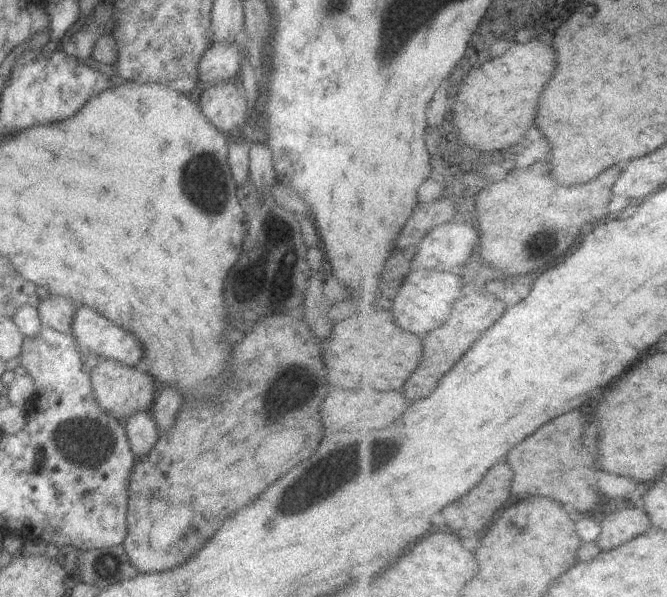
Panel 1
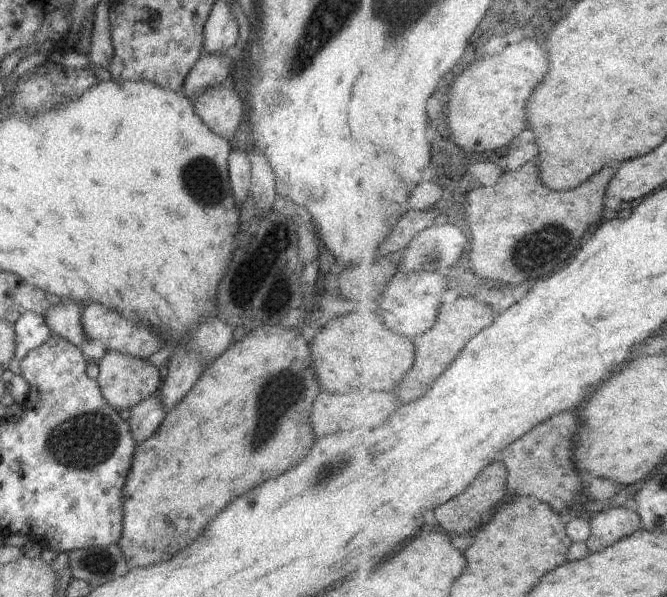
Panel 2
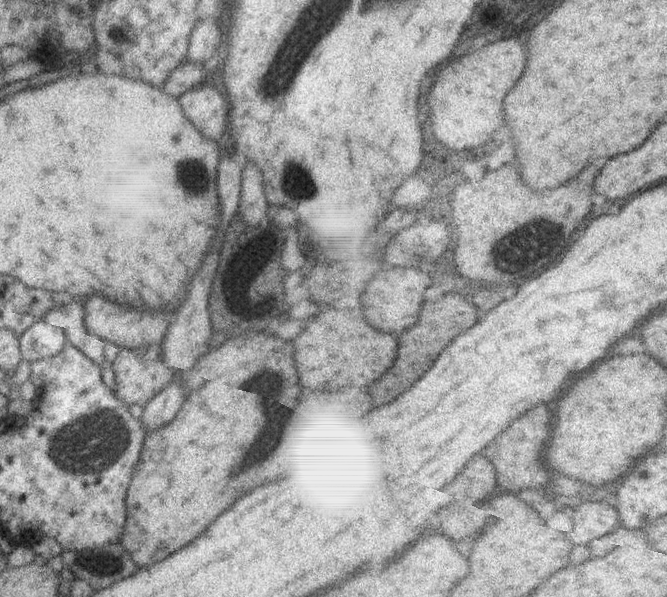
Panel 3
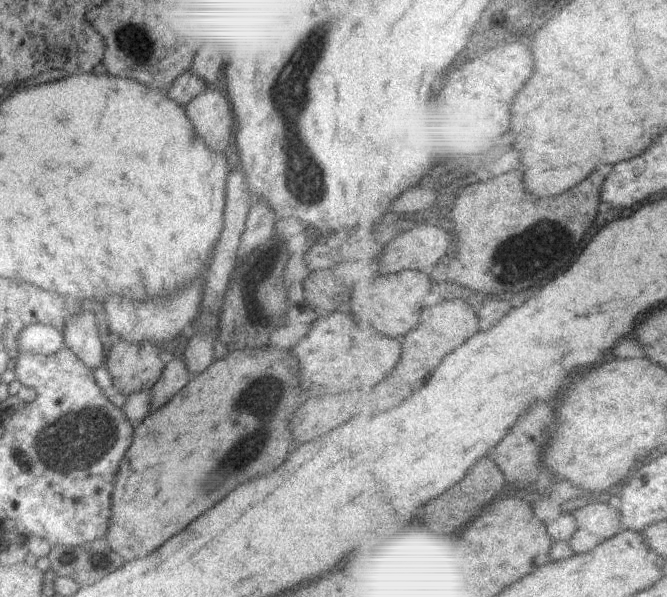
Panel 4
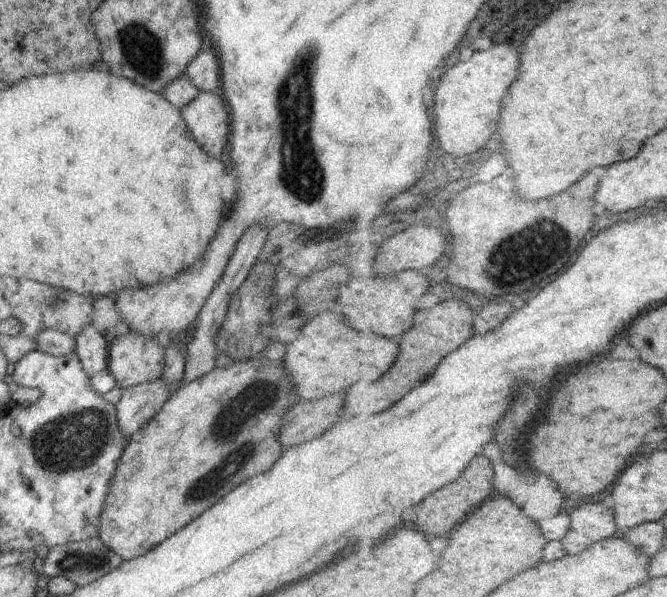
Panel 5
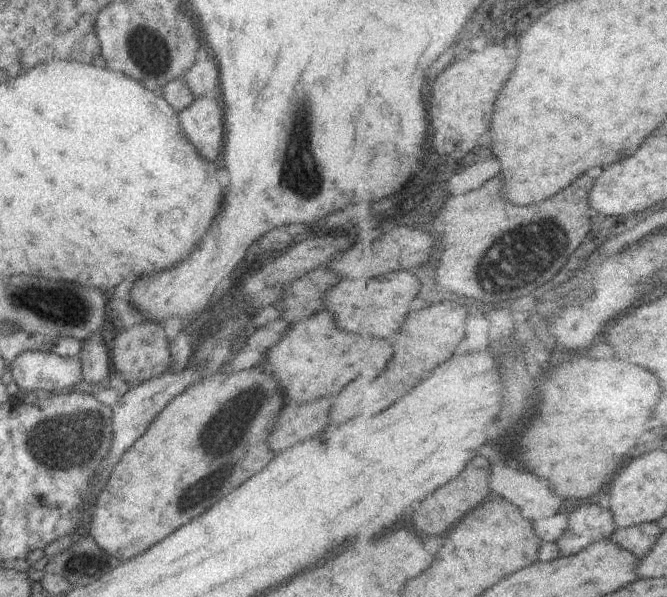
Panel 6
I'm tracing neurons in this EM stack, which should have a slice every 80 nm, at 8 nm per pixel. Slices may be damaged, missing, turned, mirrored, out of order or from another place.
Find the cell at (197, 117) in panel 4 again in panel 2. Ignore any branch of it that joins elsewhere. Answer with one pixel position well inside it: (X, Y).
(221, 110)

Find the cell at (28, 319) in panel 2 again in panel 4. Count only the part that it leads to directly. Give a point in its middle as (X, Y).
(39, 338)

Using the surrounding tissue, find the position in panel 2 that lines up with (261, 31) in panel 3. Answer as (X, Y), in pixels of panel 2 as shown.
(271, 34)

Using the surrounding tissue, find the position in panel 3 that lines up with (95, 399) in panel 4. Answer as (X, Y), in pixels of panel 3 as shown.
(105, 402)

